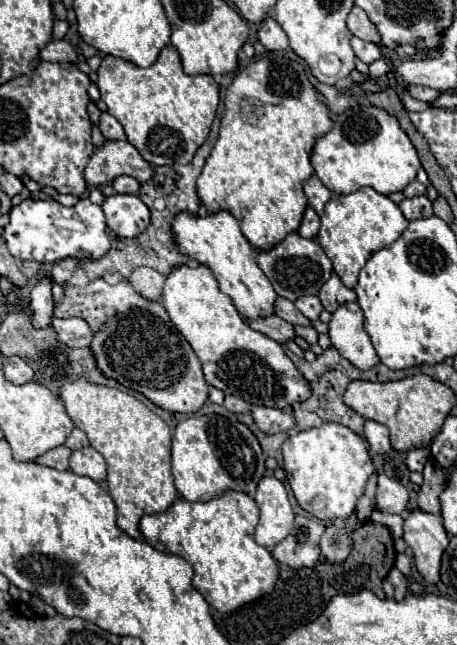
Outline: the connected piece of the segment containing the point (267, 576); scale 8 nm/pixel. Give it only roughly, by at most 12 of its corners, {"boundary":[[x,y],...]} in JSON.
{"boundary":[[227,491],[143,515],[157,551],[187,559],[219,613],[269,593],[277,561],[259,509]]}

